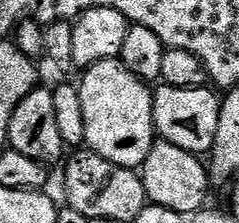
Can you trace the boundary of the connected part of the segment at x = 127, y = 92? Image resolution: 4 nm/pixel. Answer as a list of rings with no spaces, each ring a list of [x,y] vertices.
[[[119,60],[88,67],[79,81],[82,98],[84,145],[103,160],[137,170],[147,160],[155,141],[153,124],[154,91]]]

